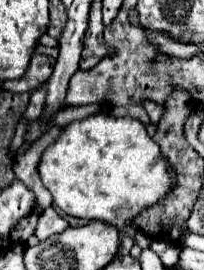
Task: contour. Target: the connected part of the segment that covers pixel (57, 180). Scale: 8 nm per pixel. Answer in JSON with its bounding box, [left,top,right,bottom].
[38,113,172,249]

